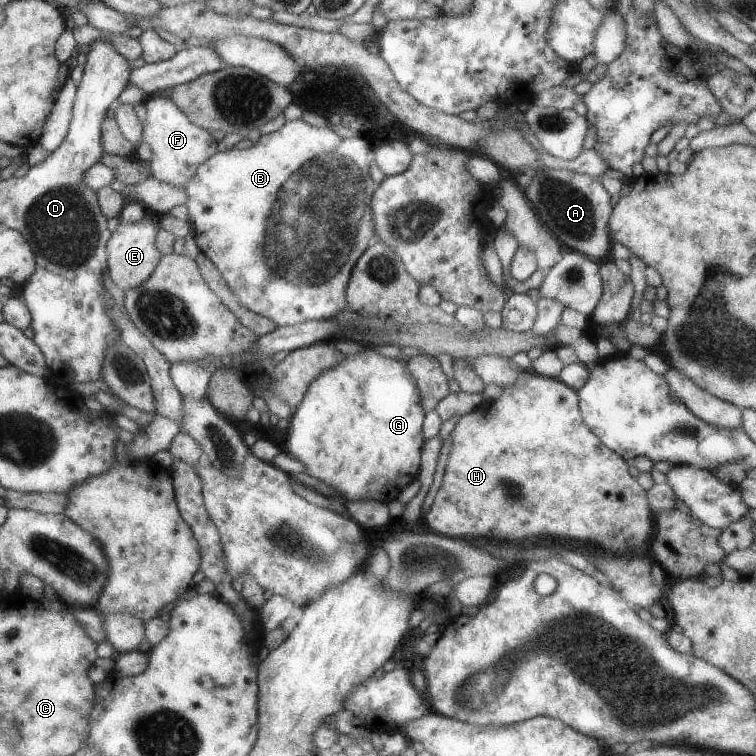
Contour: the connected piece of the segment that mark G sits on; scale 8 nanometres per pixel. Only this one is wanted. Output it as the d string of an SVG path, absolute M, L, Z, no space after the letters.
M363 345L363 352L345 354L337 366L323 370L307 386L303 400L289 419L290 439L285 446L288 454L303 464L308 476L321 480L343 501L373 500L386 504L417 479L425 441L422 436L423 418L419 390L406 364L381 356L374 347Z

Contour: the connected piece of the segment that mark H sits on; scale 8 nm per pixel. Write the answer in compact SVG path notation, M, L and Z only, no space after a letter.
M532 370L526 372L521 382L509 388L501 388L501 394L491 402L484 402L471 413L461 415L455 422L455 426L450 433L451 451L448 456L448 464L445 465L443 481L434 503L431 504L429 512L425 514L424 520L431 532L447 536L448 538L471 540L497 540L497 542L507 543L527 543L527 538L539 538L539 536L549 536L549 538L560 538L562 540L576 540L585 544L593 544L604 552L615 554L615 556L631 556L631 554L644 555L648 549L648 543L652 538L654 515L649 508L646 492L636 482L629 470L629 464L617 456L598 440L595 434L583 423L578 408L578 396L569 386L563 384L558 379L536 374Z

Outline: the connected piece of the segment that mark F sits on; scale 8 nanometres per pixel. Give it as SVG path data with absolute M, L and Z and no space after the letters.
M154 96L145 102L144 107L145 118L140 120L140 123L142 142L145 142L151 150L151 161L149 161L151 177L185 189L187 182L195 176L197 166L216 152L217 143L209 136L209 131L191 124L170 99Z

